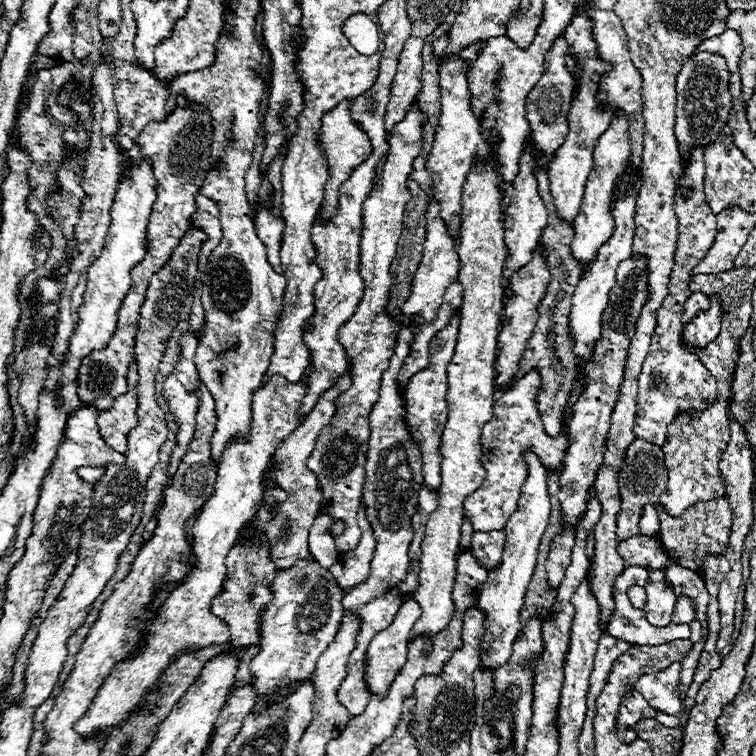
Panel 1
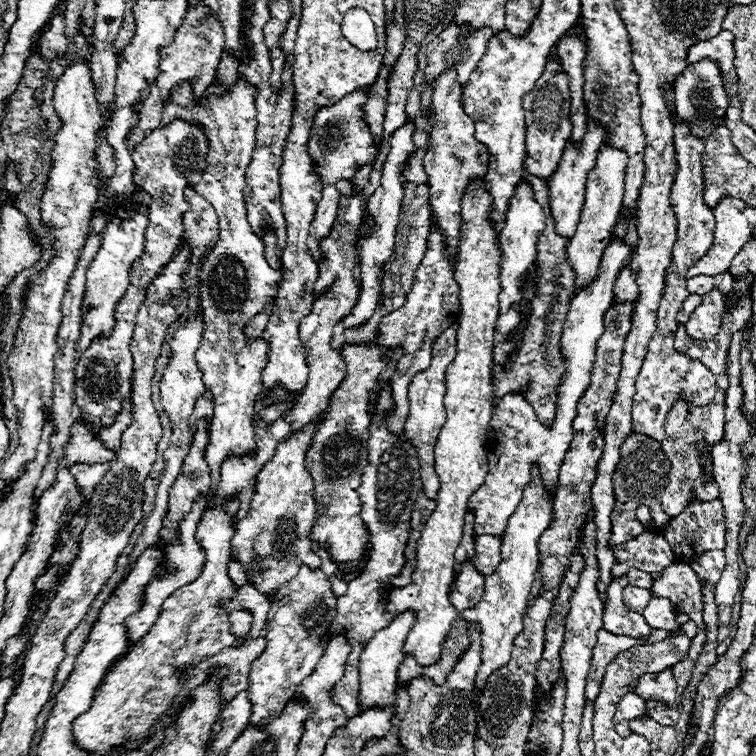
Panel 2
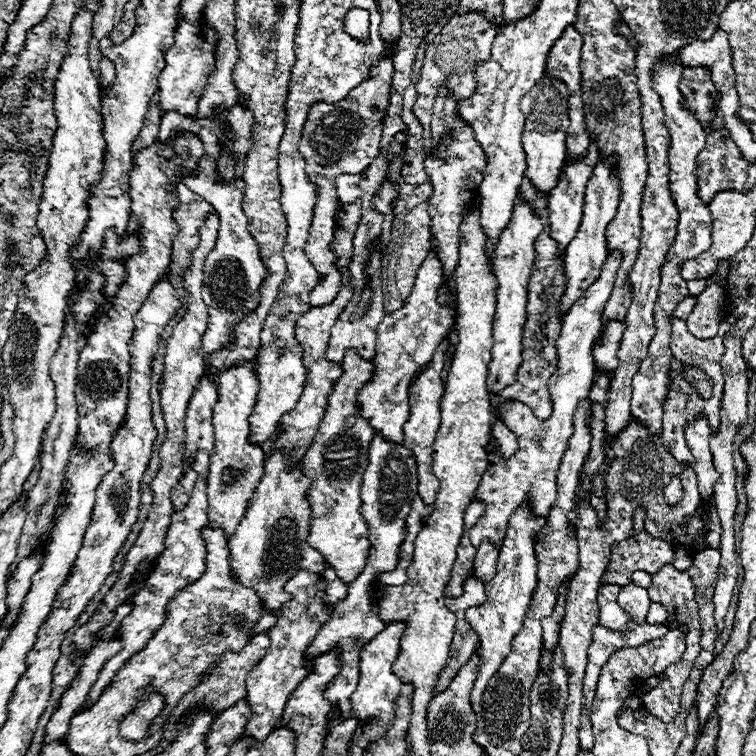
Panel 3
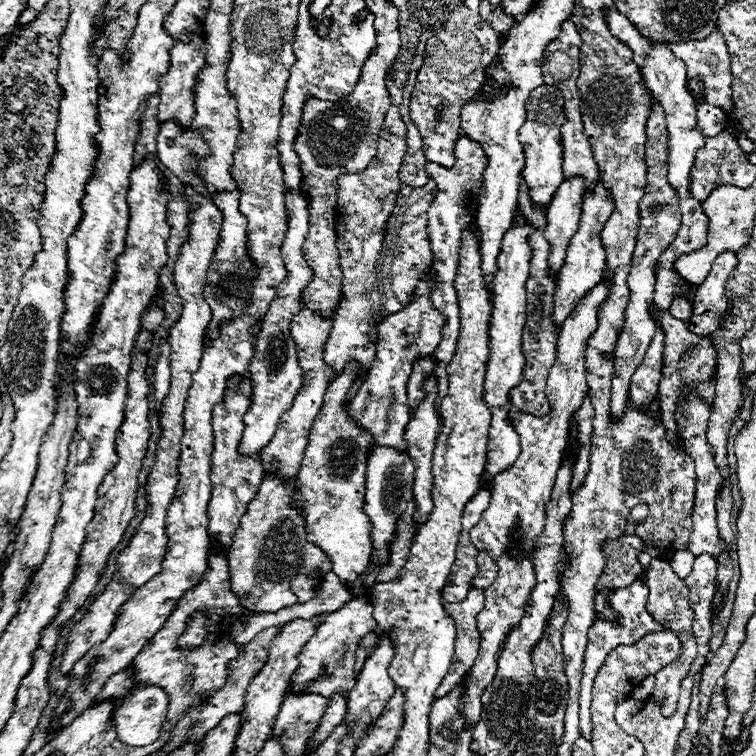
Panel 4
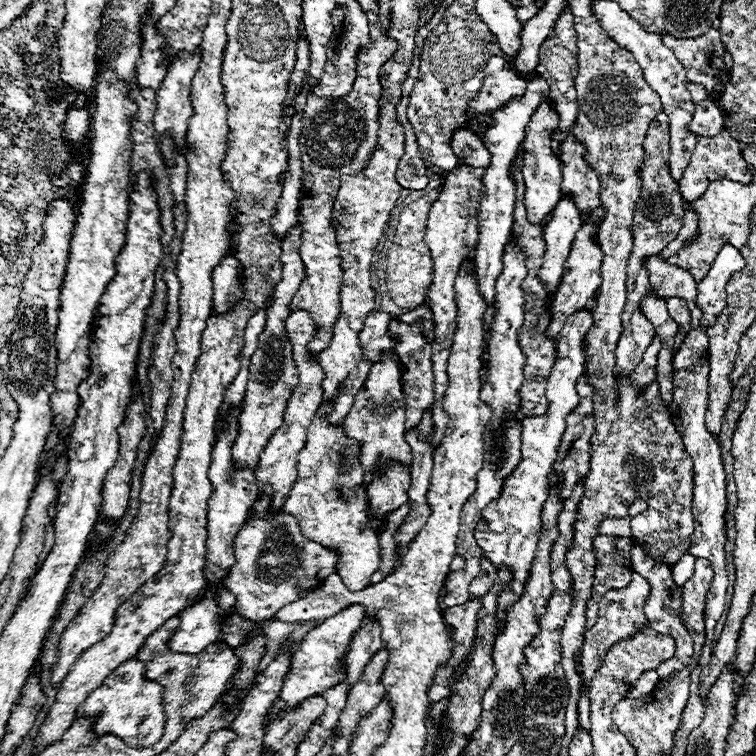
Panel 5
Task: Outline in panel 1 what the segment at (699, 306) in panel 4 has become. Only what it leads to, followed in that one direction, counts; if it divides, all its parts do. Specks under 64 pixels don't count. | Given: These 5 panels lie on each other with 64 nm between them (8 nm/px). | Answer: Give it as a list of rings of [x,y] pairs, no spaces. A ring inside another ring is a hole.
[[[718,294],[708,296],[710,298],[710,308],[706,312],[698,312],[694,320],[690,320],[684,326],[684,340],[692,346],[704,348],[708,342],[714,342],[716,336],[720,334],[720,318],[722,318],[722,306]]]

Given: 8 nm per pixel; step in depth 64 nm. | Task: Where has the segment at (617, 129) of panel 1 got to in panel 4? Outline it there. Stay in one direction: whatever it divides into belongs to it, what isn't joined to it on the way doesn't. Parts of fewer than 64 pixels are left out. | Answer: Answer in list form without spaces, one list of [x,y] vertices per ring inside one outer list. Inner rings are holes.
[[[600,180],[598,188],[592,194],[586,194],[586,198],[582,202],[582,222],[580,222],[578,232],[570,240],[566,262],[564,262],[560,274],[558,274],[558,286],[556,286],[556,296],[554,296],[554,312],[552,312],[556,328],[562,326],[566,316],[580,302],[580,298],[588,290],[592,290],[594,286],[602,282],[602,274],[604,274],[602,268],[604,268],[604,262],[606,262],[606,252],[604,252],[602,242],[600,242],[600,232],[602,232],[606,220],[610,218],[610,214],[612,214],[612,202],[608,198],[608,190],[602,186],[602,180]]]

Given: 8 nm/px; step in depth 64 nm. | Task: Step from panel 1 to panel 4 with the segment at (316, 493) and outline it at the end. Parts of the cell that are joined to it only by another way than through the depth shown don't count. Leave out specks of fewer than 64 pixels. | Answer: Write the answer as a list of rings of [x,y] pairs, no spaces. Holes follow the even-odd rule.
[[[274,474],[266,476],[256,498],[250,502],[246,516],[242,516],[240,528],[236,530],[230,546],[230,586],[238,598],[242,598],[242,606],[254,614],[278,612],[280,608],[296,604],[296,596],[290,590],[294,576],[308,574],[308,578],[320,580],[322,574],[332,570],[332,560],[328,554],[320,546],[306,540],[304,520],[298,510],[288,506],[294,490],[294,480],[282,484],[274,478]]]

